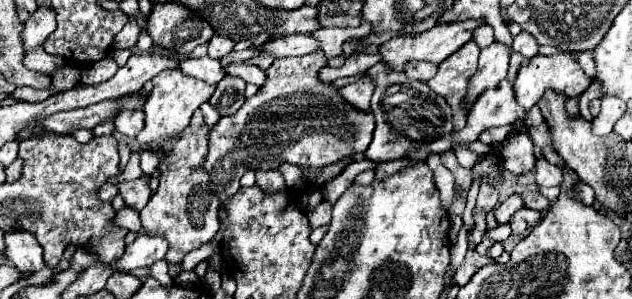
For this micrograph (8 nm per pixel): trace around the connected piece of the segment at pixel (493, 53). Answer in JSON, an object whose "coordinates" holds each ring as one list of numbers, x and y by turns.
{"coordinates":[[494,41,490,47,480,51,478,73,470,79,470,85,468,85,468,95,466,95,468,103,474,103,482,91,506,79,508,65,510,65,510,53,512,49,500,41]]}

